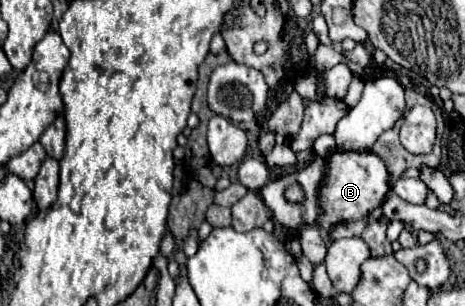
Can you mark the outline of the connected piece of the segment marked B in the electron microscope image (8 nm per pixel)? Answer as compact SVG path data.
M334 151L326 165L326 181L320 189L320 201L322 201L322 217L320 227L330 229L332 225L344 223L344 221L356 221L364 217L370 209L380 207L382 199L388 191L388 171L380 157L374 153L352 153L352 151Z

